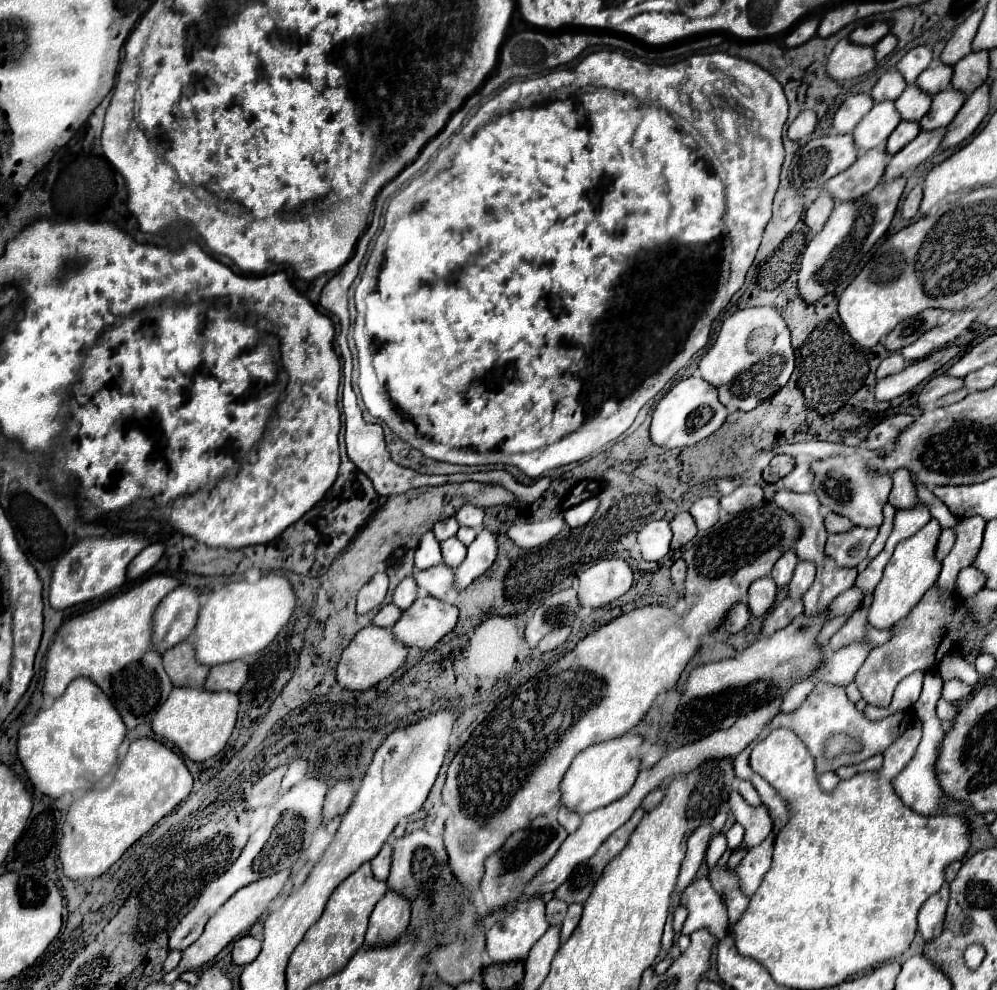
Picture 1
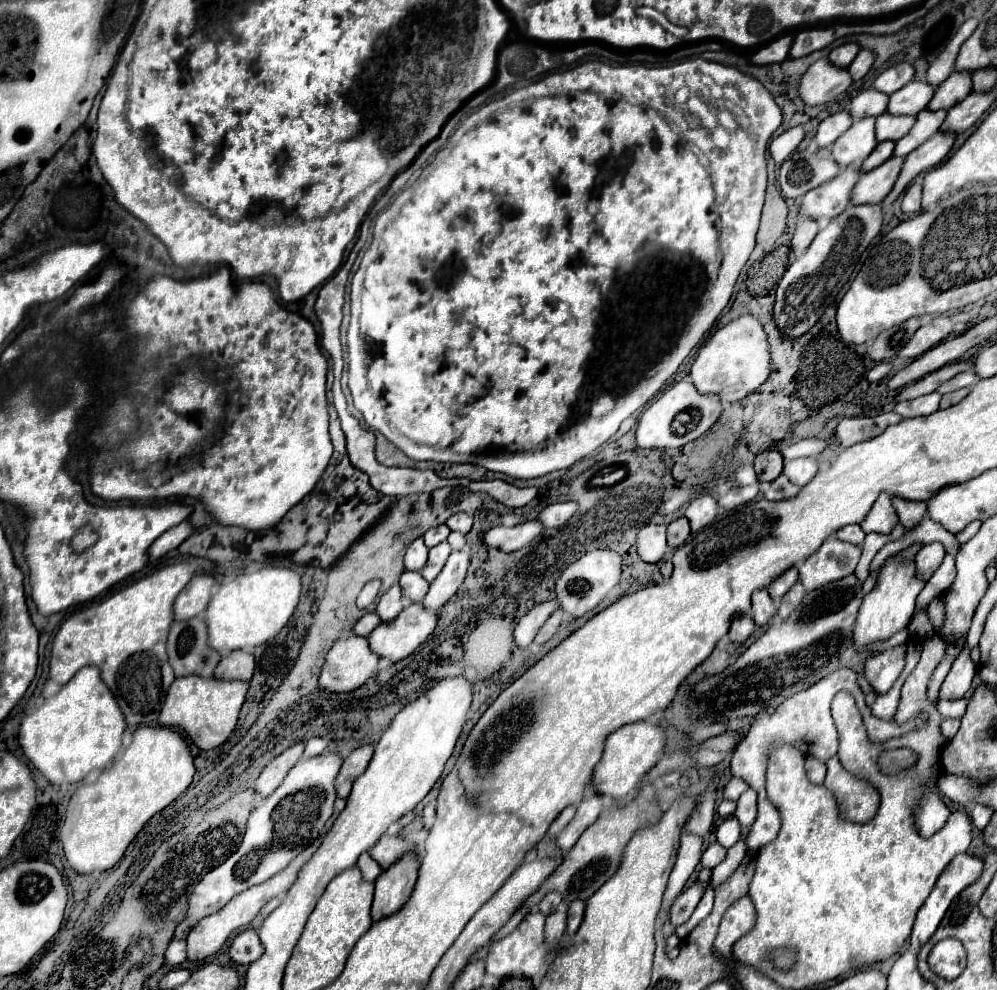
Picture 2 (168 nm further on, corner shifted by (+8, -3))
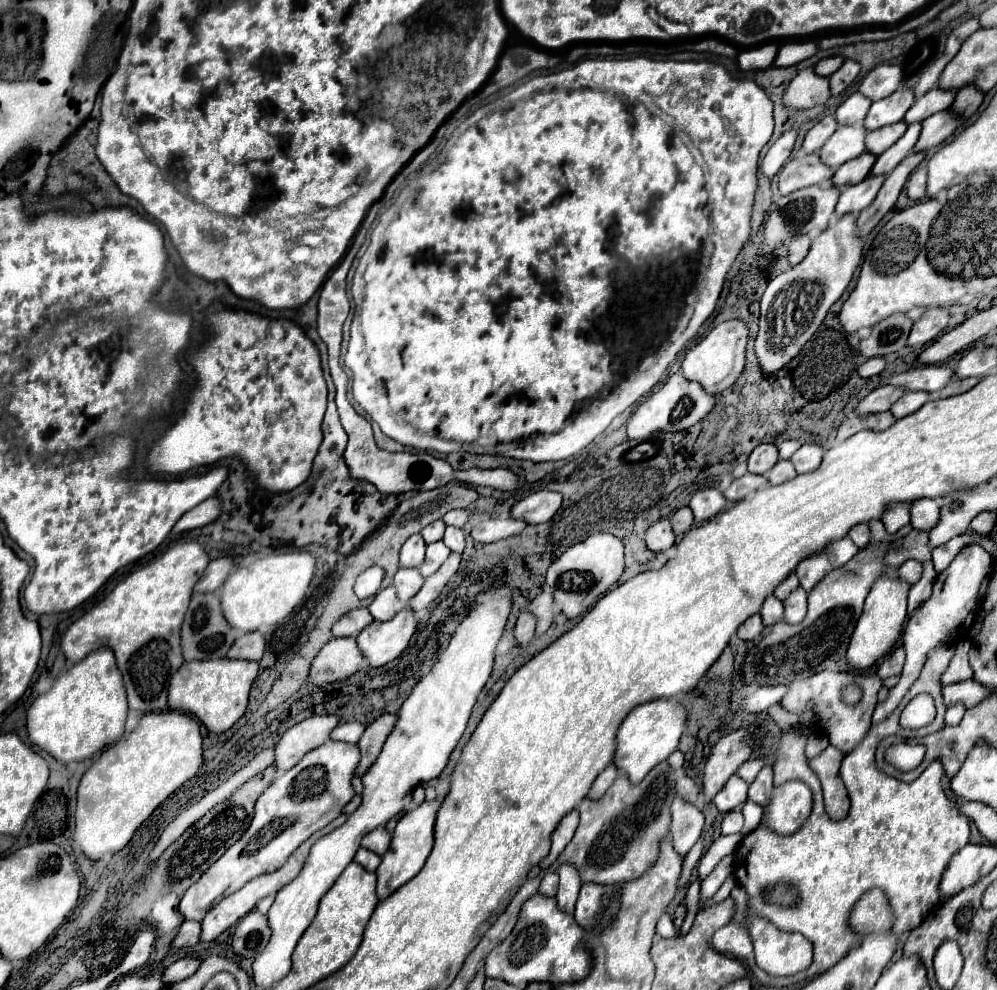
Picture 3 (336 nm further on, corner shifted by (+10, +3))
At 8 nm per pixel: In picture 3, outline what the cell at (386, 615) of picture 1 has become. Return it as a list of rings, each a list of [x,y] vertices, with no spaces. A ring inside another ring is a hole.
[[[353,609],[349,611],[349,615],[341,617],[341,621],[337,621],[337,625],[333,627],[333,635],[335,637],[357,637],[367,625],[371,625],[373,615],[367,609]]]

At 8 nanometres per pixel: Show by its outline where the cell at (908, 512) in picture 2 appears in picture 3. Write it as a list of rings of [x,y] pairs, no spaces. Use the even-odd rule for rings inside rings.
[[[917,499],[911,503],[911,525],[921,531],[933,529],[939,517],[939,503],[933,499]]]

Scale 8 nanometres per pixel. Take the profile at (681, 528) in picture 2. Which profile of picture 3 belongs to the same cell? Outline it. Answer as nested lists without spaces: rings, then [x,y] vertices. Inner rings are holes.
[[[681,507],[673,513],[671,517],[671,525],[673,525],[673,533],[679,535],[679,533],[685,533],[693,527],[693,513],[689,507]]]

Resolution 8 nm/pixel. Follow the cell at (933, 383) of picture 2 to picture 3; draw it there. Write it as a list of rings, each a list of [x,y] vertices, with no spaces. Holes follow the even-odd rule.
[[[885,385],[879,387],[875,391],[871,391],[855,409],[857,415],[861,413],[881,413],[881,411],[889,411],[891,405],[903,397],[907,391],[903,387],[893,387],[893,385]]]

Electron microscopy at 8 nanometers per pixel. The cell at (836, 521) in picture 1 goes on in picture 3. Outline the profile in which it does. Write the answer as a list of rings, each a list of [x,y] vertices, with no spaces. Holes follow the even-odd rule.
[[[865,523],[861,525],[855,525],[851,531],[849,531],[849,539],[853,539],[853,543],[863,549],[867,543],[869,543],[869,527]]]

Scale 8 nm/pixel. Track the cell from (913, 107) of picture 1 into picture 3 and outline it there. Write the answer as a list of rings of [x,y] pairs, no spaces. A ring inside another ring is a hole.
[[[897,121],[897,123],[891,123],[891,125],[885,125],[885,127],[879,127],[879,129],[873,129],[867,133],[867,139],[865,139],[865,145],[867,145],[867,151],[869,153],[875,153],[875,155],[881,155],[885,149],[889,149],[903,133],[907,131],[907,123],[905,121]]]

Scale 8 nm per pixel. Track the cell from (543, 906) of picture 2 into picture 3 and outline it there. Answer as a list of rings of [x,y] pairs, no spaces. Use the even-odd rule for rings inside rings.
[[[547,873],[541,881],[541,887],[539,887],[539,893],[545,895],[545,897],[555,897],[557,893],[557,873]]]

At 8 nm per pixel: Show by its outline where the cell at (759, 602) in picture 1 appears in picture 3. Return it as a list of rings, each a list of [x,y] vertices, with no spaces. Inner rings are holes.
[[[769,595],[763,601],[761,619],[763,619],[763,625],[773,625],[773,623],[777,623],[777,621],[783,619],[783,603],[775,595]]]

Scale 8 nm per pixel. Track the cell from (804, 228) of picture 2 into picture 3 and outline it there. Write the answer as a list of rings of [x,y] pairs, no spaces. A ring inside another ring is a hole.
[[[795,235],[789,243],[789,263],[797,265],[803,261],[807,249],[811,245],[811,237],[809,235]]]

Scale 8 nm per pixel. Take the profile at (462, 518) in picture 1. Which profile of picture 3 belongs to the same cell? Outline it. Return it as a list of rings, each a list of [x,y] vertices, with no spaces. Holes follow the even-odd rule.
[[[453,509],[453,511],[445,513],[443,521],[445,521],[447,525],[453,525],[453,527],[463,527],[465,521],[467,521],[467,515],[469,515],[467,509]]]

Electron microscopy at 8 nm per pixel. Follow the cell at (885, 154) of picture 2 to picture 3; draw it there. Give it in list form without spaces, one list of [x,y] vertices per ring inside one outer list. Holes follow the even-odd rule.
[[[863,153],[861,157],[855,157],[853,161],[847,161],[845,165],[841,165],[841,167],[835,171],[833,183],[835,183],[837,187],[841,187],[841,185],[845,185],[845,183],[863,181],[863,179],[869,175],[869,171],[871,171],[871,167],[875,165],[875,161],[877,161],[877,155],[873,155],[873,153]]]

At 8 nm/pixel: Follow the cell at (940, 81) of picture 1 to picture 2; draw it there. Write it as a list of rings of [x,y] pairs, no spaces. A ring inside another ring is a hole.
[[[911,81],[907,87],[895,91],[889,95],[887,113],[891,115],[917,115],[927,107],[927,101],[931,101],[931,95],[935,93],[935,87],[923,81]]]

